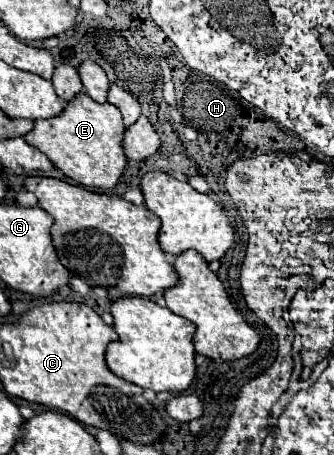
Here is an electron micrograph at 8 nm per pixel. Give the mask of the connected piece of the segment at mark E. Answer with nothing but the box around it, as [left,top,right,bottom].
[23,93,127,191]

